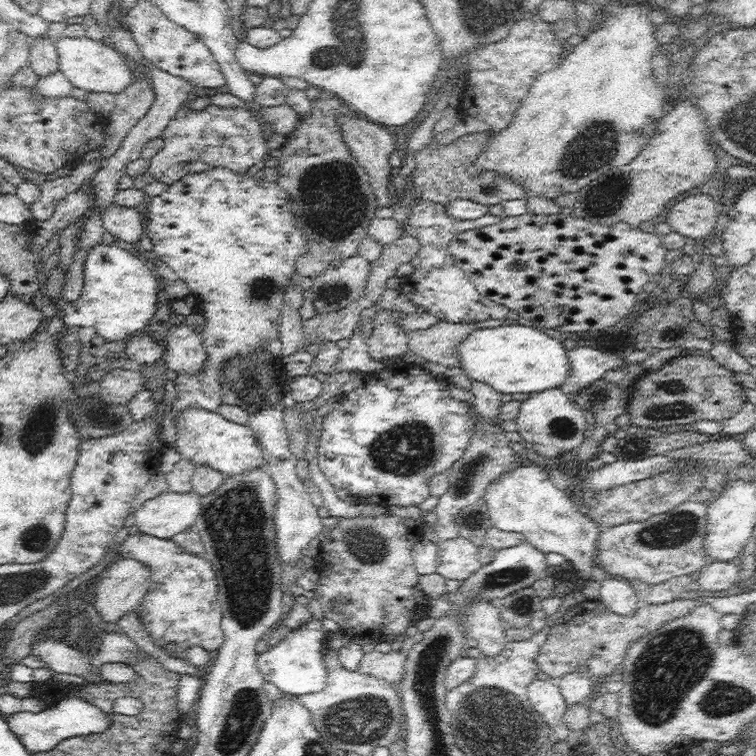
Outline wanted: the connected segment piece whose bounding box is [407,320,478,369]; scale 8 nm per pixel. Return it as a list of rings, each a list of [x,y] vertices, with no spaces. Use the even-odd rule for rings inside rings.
[[[438,320],[428,330],[416,330],[407,334],[409,352],[448,369],[459,367],[458,344],[476,330],[474,323],[456,324]]]

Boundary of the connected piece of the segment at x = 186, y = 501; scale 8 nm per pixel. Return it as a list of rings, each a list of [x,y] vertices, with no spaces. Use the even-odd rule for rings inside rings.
[[[170,490],[150,498],[148,502],[144,502],[140,508],[134,511],[135,525],[138,526],[139,532],[156,536],[156,538],[171,539],[178,532],[182,532],[184,528],[192,526],[198,520],[201,512],[201,496],[194,492],[172,492]]]

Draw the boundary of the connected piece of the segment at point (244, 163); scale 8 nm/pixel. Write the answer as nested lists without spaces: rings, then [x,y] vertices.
[[[208,105],[202,110],[183,106],[174,114],[161,135],[163,147],[147,163],[147,170],[155,180],[174,184],[186,174],[198,174],[216,166],[229,168],[238,174],[247,174],[248,168],[268,157],[264,132],[252,111],[242,107],[216,107]]]

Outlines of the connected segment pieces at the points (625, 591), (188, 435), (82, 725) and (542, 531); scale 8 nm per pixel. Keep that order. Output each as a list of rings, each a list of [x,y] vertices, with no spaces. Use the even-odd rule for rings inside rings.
[[[606,578],[600,584],[599,600],[604,606],[624,617],[634,615],[640,605],[638,605],[639,600],[627,579]]]
[[[187,408],[175,414],[177,425],[176,441],[172,446],[182,458],[196,465],[214,468],[222,475],[237,475],[252,468],[267,468],[266,460],[258,446],[252,429],[224,418],[217,411],[202,408]]]
[[[72,695],[57,700],[42,712],[23,711],[8,715],[6,722],[14,735],[22,741],[24,748],[28,752],[36,754],[52,750],[61,740],[66,740],[70,736],[84,736],[104,732],[110,726],[112,719],[98,706],[86,701],[82,695]]]
[[[514,466],[498,479],[492,480],[484,492],[483,502],[488,511],[491,526],[494,526],[504,532],[521,532],[525,534],[526,540],[540,552],[557,552],[571,561],[576,573],[585,580],[591,579],[593,567],[597,565],[596,556],[598,545],[598,523],[592,521],[587,513],[581,513],[576,508],[576,504],[570,501],[566,491],[558,489],[552,481],[549,474],[544,472],[544,468],[538,466]]]

